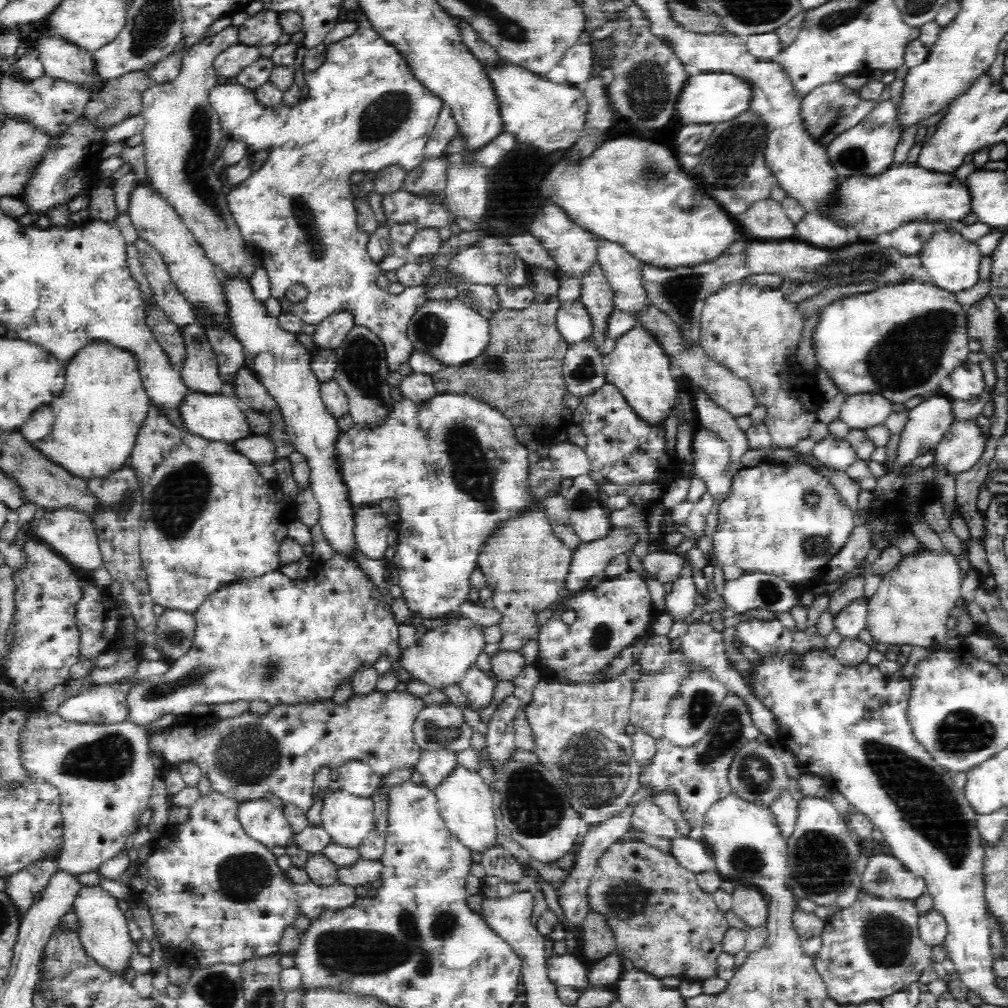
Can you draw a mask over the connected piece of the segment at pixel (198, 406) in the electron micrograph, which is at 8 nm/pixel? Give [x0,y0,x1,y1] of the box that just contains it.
[179,391,253,443]

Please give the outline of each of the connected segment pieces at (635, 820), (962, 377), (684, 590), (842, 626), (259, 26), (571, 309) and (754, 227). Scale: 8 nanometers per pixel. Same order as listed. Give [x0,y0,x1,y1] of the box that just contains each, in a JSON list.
[[629,798,677,839],[944,359,983,400],[664,565,697,620],[833,598,867,640],[240,8,285,47],[556,298,592,344],[734,197,794,240]]

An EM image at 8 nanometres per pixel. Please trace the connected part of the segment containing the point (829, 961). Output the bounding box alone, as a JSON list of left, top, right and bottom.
[812,890,932,1006]

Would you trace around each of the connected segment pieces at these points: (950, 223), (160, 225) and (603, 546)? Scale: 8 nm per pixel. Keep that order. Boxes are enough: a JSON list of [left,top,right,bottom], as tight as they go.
[[890,219,992,256],[128,186,228,325],[564,530,636,595]]

